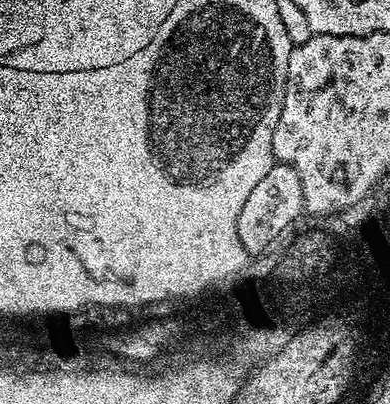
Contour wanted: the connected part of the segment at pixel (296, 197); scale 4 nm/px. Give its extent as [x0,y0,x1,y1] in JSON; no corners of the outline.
[236,163,304,254]

